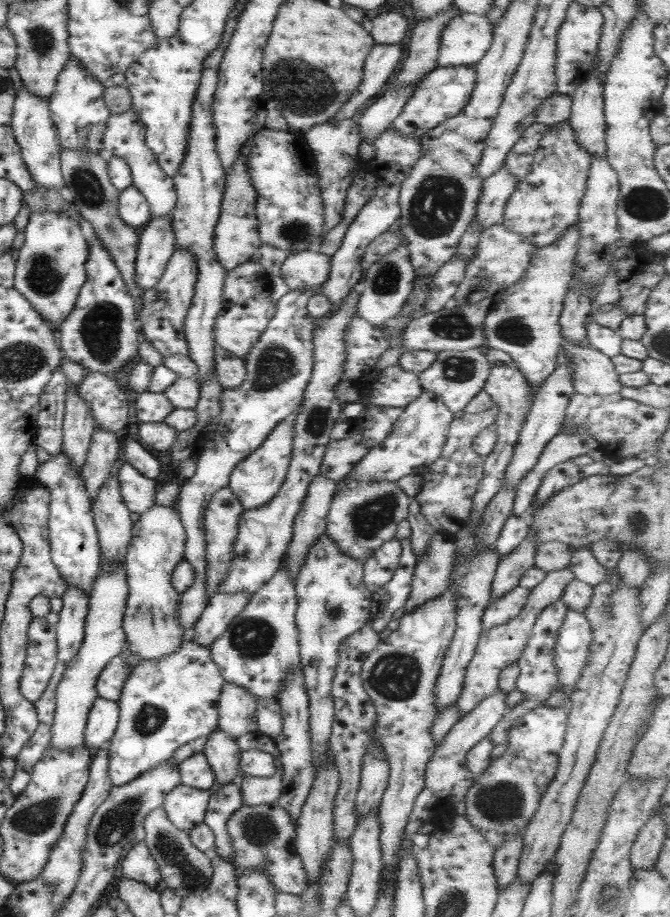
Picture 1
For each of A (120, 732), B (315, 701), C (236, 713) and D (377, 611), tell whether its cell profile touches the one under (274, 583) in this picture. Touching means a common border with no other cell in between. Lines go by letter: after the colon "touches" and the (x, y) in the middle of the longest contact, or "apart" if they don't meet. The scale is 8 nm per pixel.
A: touches (215, 665)
B: touches (294, 622)
C: touches (241, 686)
D: apart

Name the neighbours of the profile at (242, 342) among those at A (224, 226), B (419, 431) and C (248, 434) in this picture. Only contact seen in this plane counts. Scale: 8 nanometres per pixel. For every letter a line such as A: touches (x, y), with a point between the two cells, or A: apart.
A: touches (237, 265)
B: apart
C: touches (260, 333)

